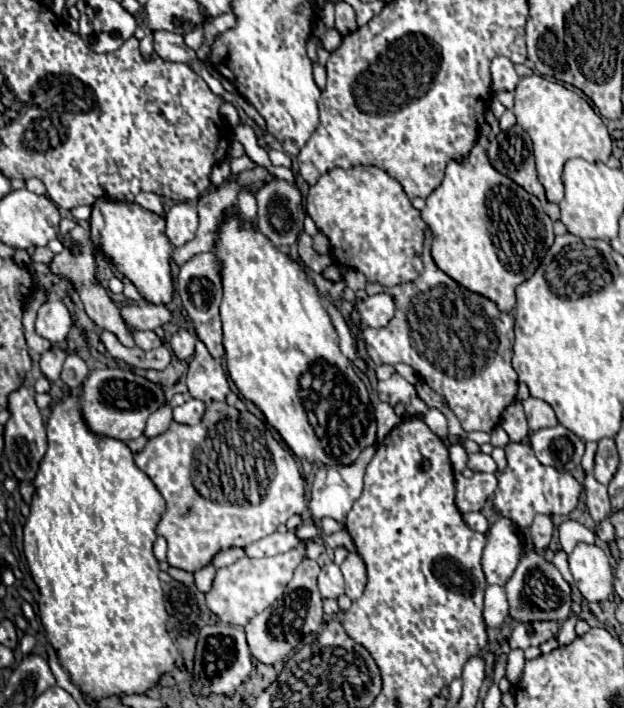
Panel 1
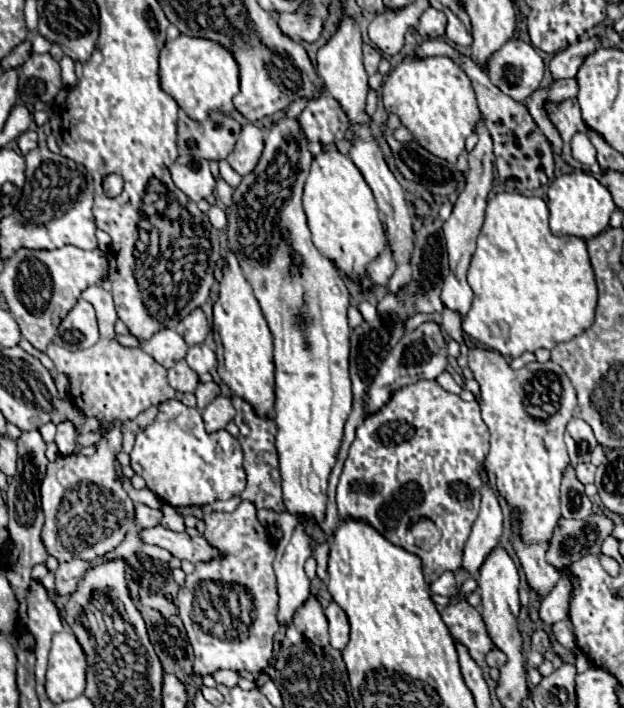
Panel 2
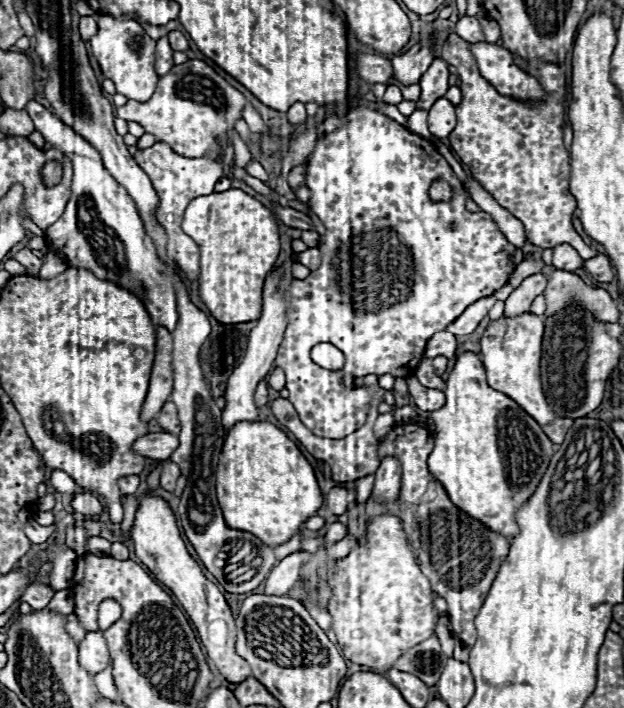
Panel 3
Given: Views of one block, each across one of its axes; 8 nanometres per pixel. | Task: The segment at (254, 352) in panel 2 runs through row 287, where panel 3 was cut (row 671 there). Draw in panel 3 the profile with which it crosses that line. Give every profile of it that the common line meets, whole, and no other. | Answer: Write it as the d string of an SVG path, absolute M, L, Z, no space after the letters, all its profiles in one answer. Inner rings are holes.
M152 492L146 496L140 496L138 500L140 500L140 504L138 504L138 510L134 516L134 526L130 532L130 538L134 540L134 546L136 546L138 560L142 564L146 564L148 570L152 572L152 576L156 580L160 580L162 584L166 584L172 590L172 594L178 598L178 602L182 604L182 608L190 616L190 620L194 622L196 632L198 632L208 656L218 666L220 674L228 682L234 682L234 684L244 682L250 676L250 666L236 654L236 648L234 648L236 626L234 626L234 618L228 608L226 598L210 580L206 580L200 566L186 550L186 544L180 538L176 518L174 518L174 512L168 506L168 502Z

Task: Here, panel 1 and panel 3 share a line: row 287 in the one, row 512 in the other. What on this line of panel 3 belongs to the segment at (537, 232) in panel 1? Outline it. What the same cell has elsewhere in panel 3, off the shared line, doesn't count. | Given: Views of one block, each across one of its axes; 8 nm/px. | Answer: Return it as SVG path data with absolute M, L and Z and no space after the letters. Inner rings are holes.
M478 354L458 356L446 384L446 404L432 412L436 430L428 470L464 514L504 538L514 538L520 532L516 512L536 492L554 454L552 442L514 400L486 384Z

